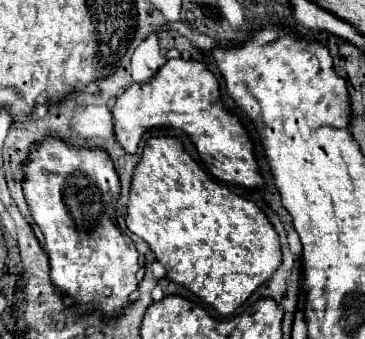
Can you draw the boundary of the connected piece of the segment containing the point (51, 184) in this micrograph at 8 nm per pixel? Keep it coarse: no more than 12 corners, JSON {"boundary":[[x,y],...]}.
{"boundary":[[47,135],[23,165],[51,281],[105,317],[139,253],[101,147]]}

